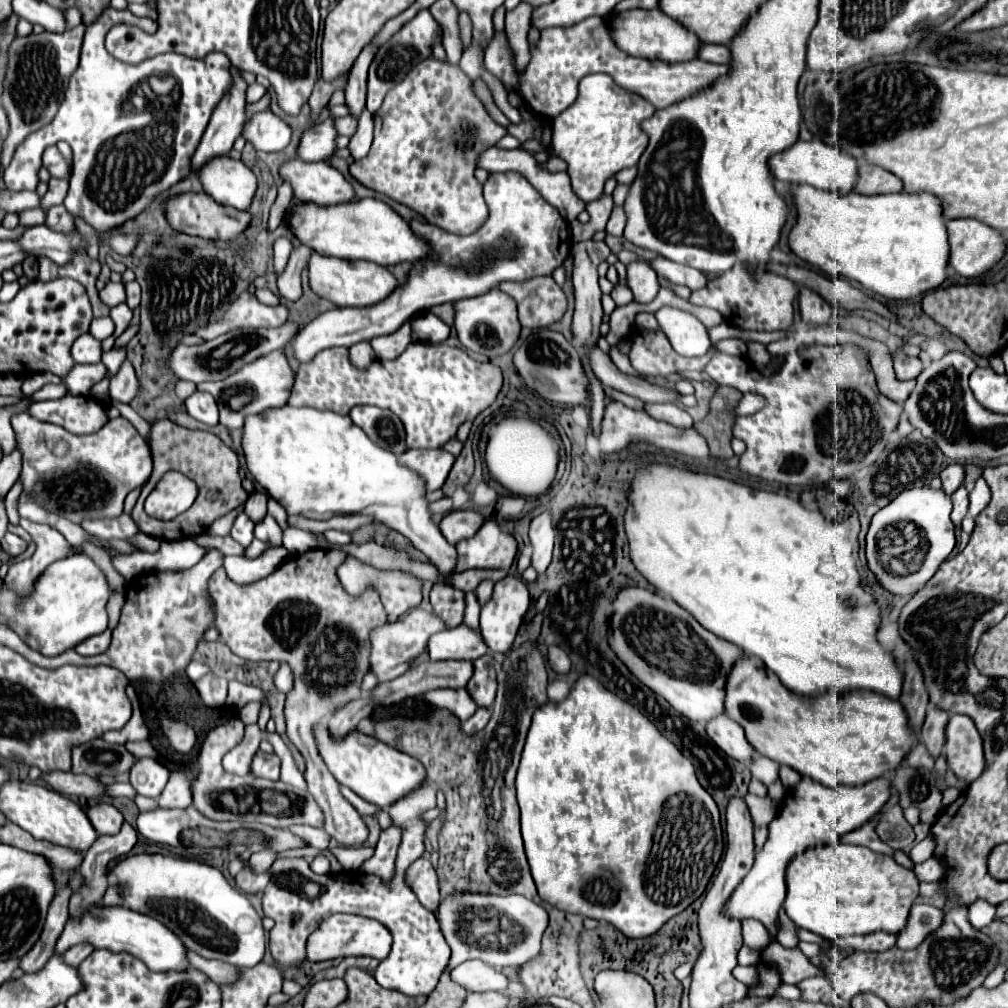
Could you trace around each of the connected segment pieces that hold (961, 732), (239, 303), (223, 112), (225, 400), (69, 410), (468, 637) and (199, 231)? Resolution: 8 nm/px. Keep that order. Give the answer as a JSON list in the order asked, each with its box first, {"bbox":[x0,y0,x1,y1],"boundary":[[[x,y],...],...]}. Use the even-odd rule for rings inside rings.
[{"bbox":[946,715,986,785],"boundary":[[[952,715],[946,725],[946,761],[956,779],[970,785],[976,781],[986,765],[982,737],[974,721],[966,715]]]},{"bbox":[196,291,288,339],"boundary":[[[244,291],[228,309],[228,313],[212,325],[198,329],[196,333],[204,339],[214,339],[236,327],[280,327],[288,319],[288,309],[282,305],[262,305],[254,295]]]},{"bbox":[192,67,248,171],"boundary":[[[230,67],[232,73],[232,89],[222,97],[220,105],[216,105],[208,129],[192,157],[192,171],[200,169],[206,161],[218,155],[228,155],[236,137],[242,133],[242,125],[246,121],[246,93],[248,83],[242,77],[240,69]]]},{"bbox":[198,349,294,429],"boundary":[[[278,349],[264,357],[258,357],[250,365],[244,365],[238,373],[222,379],[222,381],[200,383],[198,389],[212,393],[212,397],[216,399],[216,403],[220,407],[220,425],[224,425],[228,429],[242,429],[246,415],[260,413],[270,407],[284,407],[288,403],[292,385],[294,385],[294,371],[292,371],[284,351]]]},{"bbox":[28,395,108,435],"boundary":[[[66,395],[56,401],[34,401],[28,407],[28,415],[48,421],[54,425],[64,427],[66,431],[72,431],[76,435],[86,435],[96,429],[102,429],[102,425],[108,421],[106,417],[106,405],[92,397],[72,397]]]},{"bbox":[428,625,488,661],"boundary":[[[460,625],[454,629],[434,633],[428,641],[428,649],[432,661],[446,661],[446,659],[476,661],[488,651],[488,645],[484,645],[480,631],[468,625]]]},{"bbox":[164,191,250,241],"boundary":[[[194,191],[168,197],[164,201],[164,213],[166,213],[168,223],[176,231],[182,231],[186,235],[206,237],[206,239],[222,239],[222,241],[236,239],[250,223],[250,215],[246,211],[238,211],[238,209],[220,205],[212,201],[212,197],[208,197],[206,193],[194,193]]]}]

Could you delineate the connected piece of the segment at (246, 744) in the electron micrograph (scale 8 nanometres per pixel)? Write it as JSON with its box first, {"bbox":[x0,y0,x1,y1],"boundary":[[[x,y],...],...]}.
{"bbox":[222,725,264,775],"boundary":[[[246,725],[244,739],[224,755],[222,759],[224,769],[234,775],[248,775],[252,757],[258,751],[258,745],[262,739],[264,739],[264,733],[260,733],[258,725]]]}

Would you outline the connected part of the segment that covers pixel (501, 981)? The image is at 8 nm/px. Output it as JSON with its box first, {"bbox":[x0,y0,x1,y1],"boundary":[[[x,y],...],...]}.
{"bbox":[452,961,510,993],"boundary":[[[464,961],[452,969],[452,979],[464,985],[470,993],[478,991],[504,991],[510,985],[510,979],[496,971],[494,967],[486,965],[484,961]]]}

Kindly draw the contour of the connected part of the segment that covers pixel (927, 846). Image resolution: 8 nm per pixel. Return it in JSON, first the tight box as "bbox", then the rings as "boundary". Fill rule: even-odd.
{"bbox":[910,833,936,863],"boundary":[[[928,833],[928,837],[924,841],[920,841],[918,845],[914,845],[910,849],[910,859],[914,863],[920,863],[920,861],[926,861],[928,857],[934,855],[934,847],[936,847],[936,841],[934,841],[934,835]]]}

